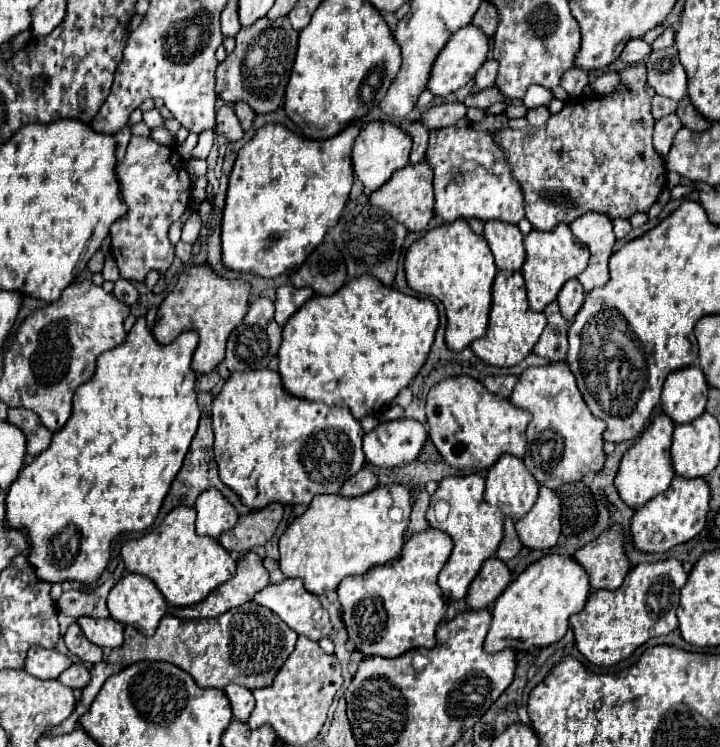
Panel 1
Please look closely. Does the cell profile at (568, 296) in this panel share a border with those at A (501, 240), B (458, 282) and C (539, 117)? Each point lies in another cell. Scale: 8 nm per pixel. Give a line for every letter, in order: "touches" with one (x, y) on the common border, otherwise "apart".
A: apart
B: apart
C: apart

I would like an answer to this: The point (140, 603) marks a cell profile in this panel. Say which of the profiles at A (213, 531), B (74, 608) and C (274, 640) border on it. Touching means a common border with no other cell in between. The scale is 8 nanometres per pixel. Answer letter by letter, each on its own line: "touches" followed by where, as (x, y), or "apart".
A: apart
B: touches (107, 598)
C: touches (144, 633)

